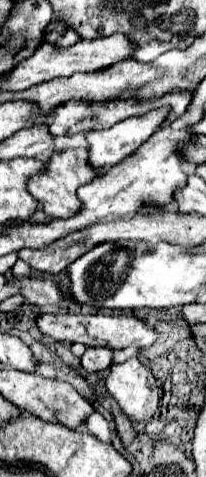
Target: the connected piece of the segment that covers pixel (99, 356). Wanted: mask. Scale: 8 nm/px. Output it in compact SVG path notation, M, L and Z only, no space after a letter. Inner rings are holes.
M89 347L81 357L81 365L89 373L105 371L107 367L111 367L111 363L113 363L111 349L105 349L105 347Z

